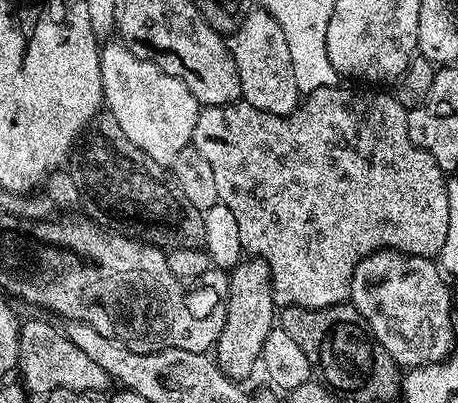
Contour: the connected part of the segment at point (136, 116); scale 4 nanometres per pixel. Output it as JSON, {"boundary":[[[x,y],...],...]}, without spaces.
{"boundary":[[[121,42],[111,43],[104,43],[99,54],[106,111],[114,116],[125,138],[149,154],[153,162],[174,165],[177,154],[191,144],[191,135],[201,111],[199,99],[185,82],[173,74],[165,74],[161,66],[137,58]]]}

